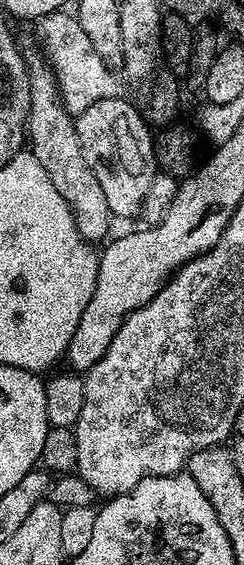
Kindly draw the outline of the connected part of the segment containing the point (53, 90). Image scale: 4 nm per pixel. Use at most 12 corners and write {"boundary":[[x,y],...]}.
{"boundary":[[27,53],[28,149],[82,239],[112,215],[45,55]]}

